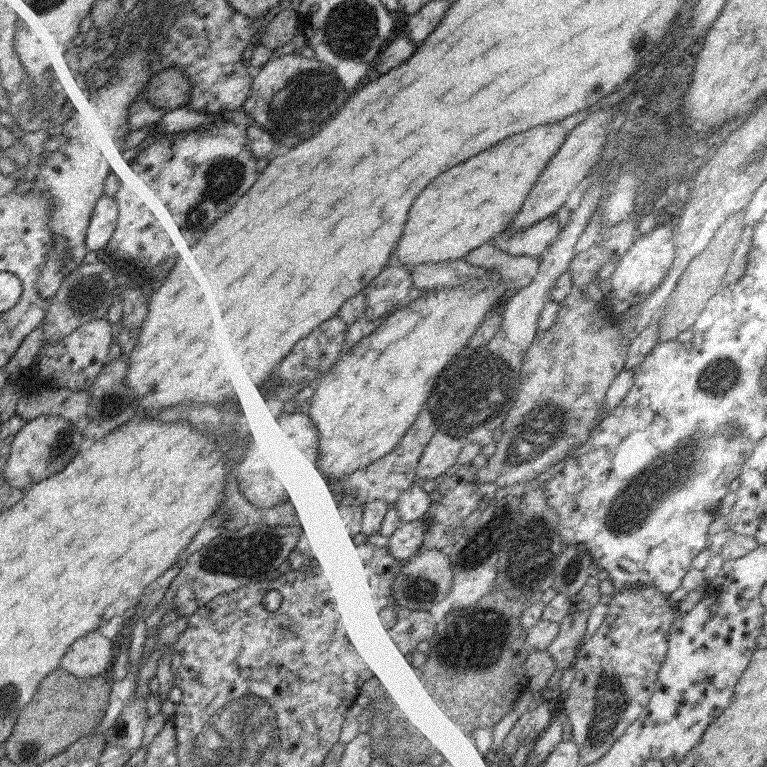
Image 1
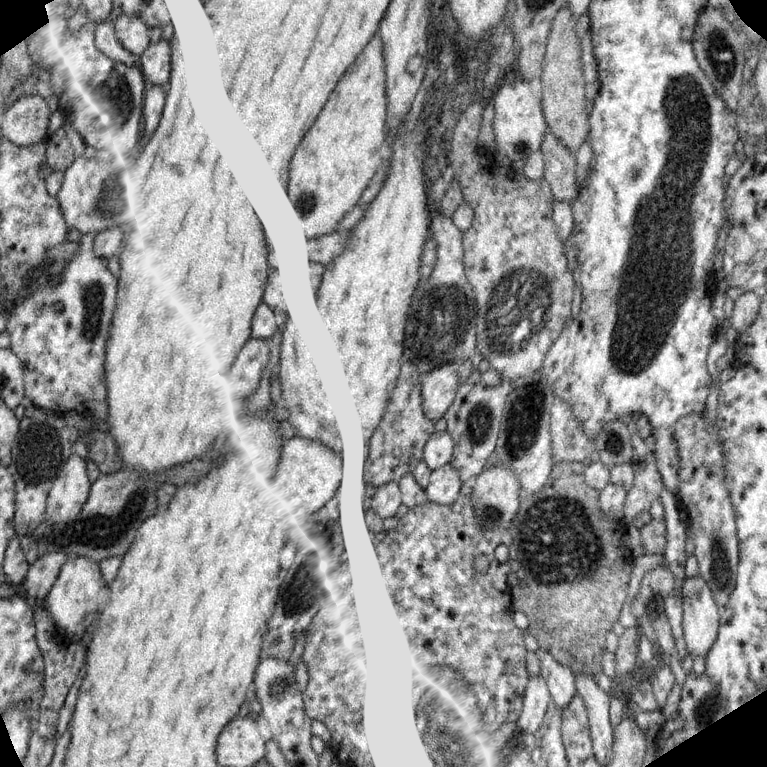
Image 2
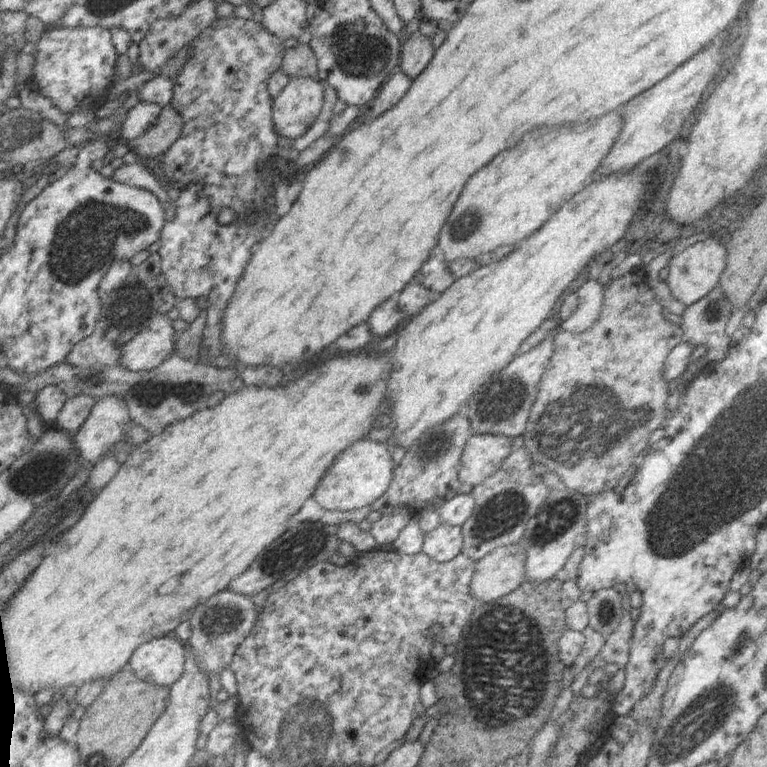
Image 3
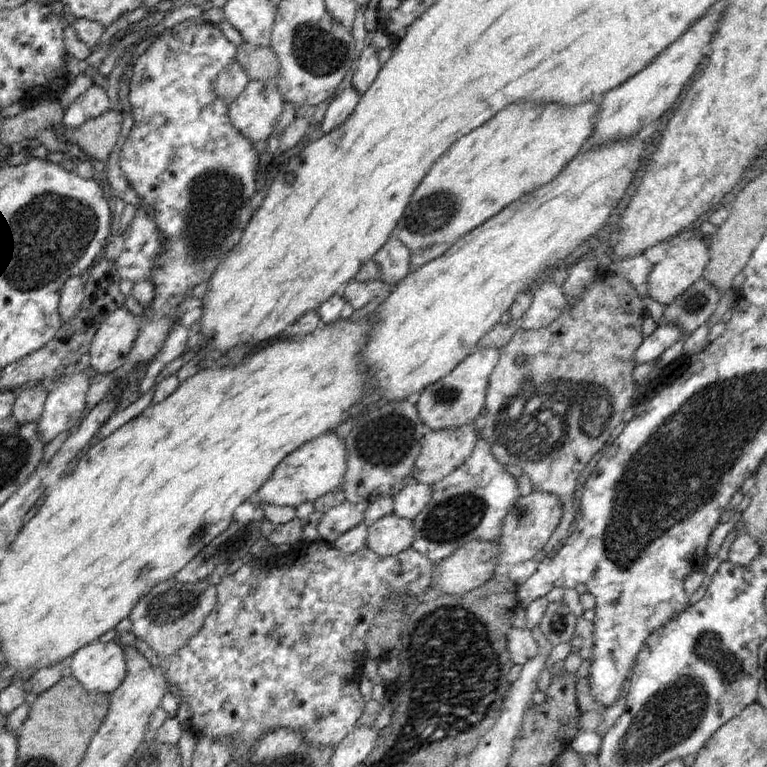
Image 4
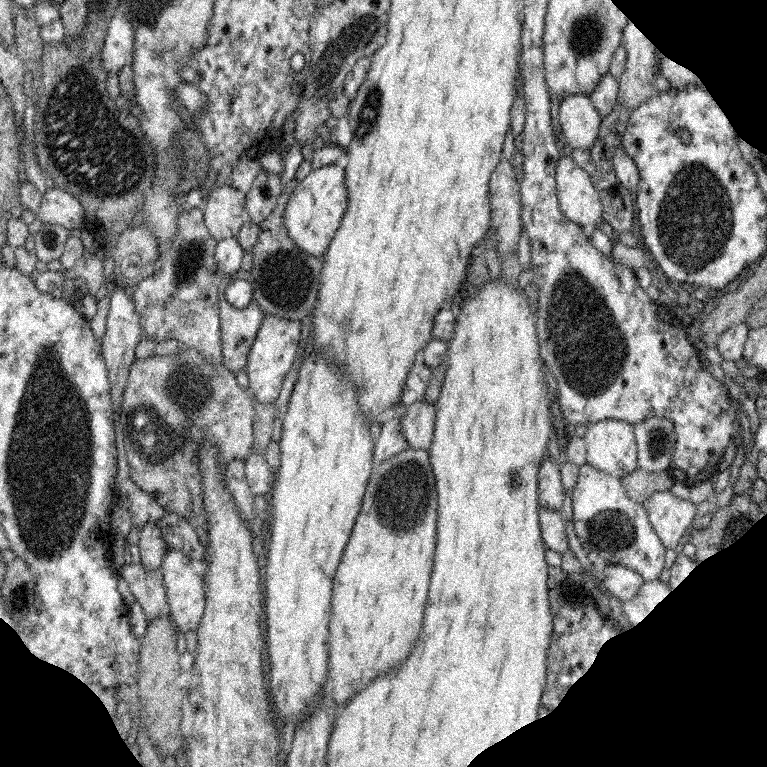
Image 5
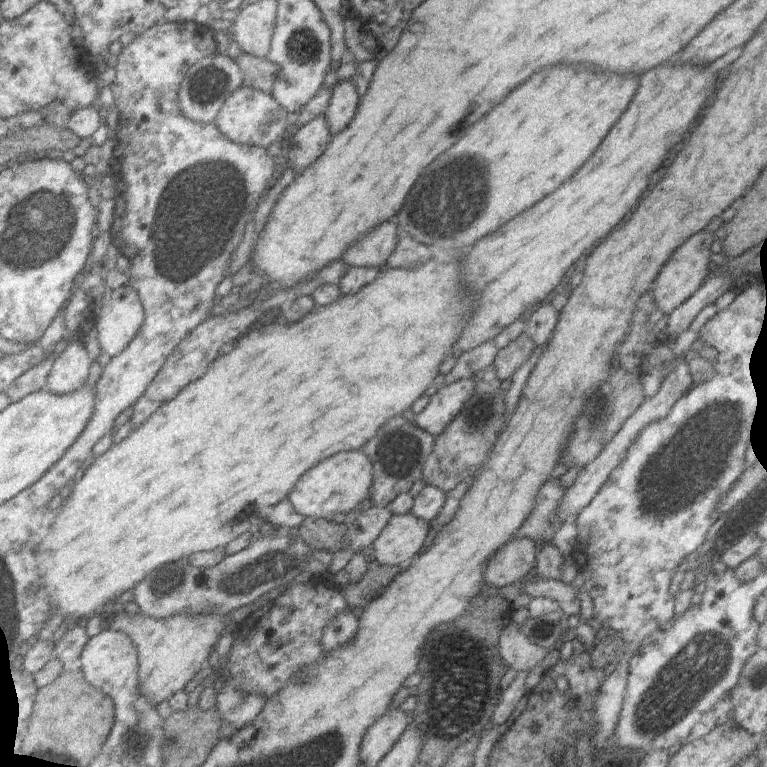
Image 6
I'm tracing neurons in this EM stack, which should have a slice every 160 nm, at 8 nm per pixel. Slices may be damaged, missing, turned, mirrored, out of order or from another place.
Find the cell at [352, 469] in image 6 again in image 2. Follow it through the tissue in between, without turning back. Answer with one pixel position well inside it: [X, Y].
[310, 474]

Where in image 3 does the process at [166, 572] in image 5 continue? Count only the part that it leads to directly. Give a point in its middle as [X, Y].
[694, 273]

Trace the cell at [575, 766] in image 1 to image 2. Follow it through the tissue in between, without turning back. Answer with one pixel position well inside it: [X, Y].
[701, 613]

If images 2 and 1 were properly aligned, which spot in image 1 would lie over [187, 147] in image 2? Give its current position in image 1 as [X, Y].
[389, 119]

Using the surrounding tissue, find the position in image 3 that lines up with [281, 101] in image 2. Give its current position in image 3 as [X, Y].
[485, 131]

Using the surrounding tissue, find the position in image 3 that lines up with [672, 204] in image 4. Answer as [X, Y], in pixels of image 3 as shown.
[707, 204]

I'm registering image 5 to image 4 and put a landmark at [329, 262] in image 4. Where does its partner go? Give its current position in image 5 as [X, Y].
[459, 383]

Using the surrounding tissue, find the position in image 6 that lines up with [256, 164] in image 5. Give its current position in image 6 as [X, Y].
[342, 557]

